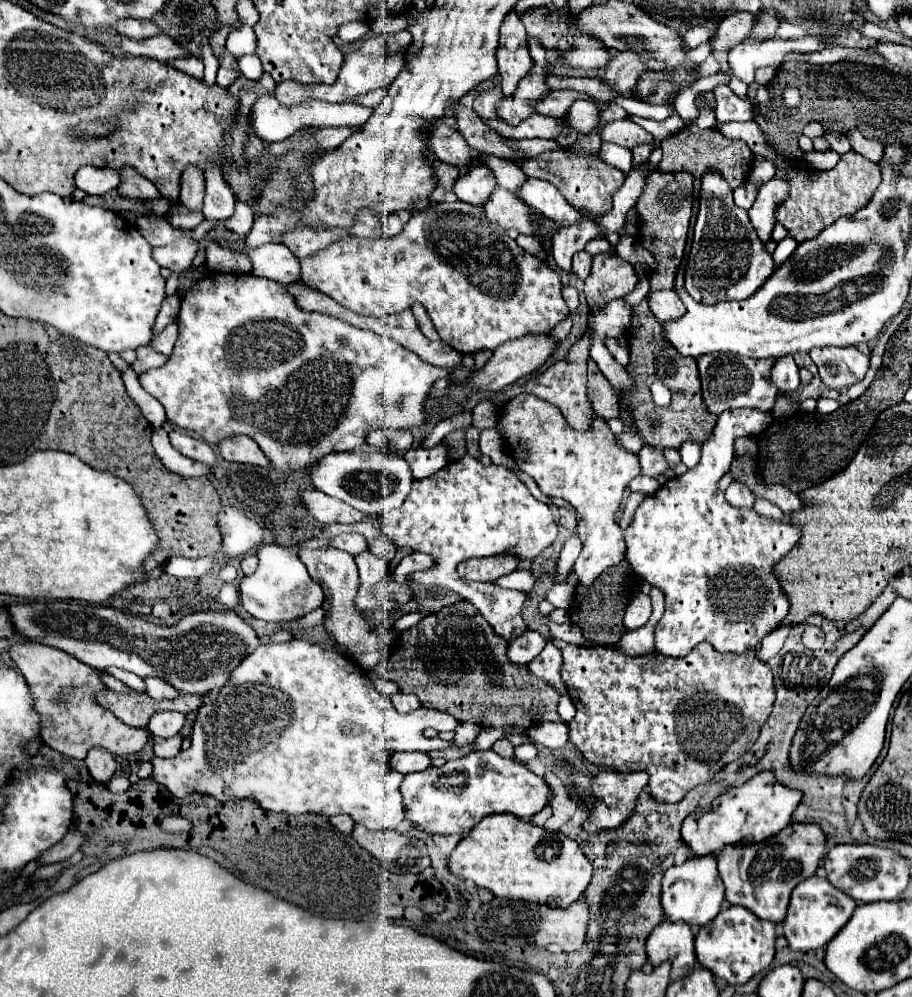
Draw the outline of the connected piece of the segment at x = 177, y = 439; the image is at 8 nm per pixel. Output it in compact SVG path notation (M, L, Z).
M171 432L169 434L171 438L171 444L187 458L193 458L197 462L203 462L207 466L215 466L215 454L213 450L209 448L209 444L205 444L203 440L197 440L193 436L185 436L183 432Z

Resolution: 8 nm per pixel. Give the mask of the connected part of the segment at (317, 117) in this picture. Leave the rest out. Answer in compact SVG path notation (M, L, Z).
M267 94L267 96L261 96L253 104L253 130L265 142L279 142L279 140L285 140L285 138L297 134L305 126L315 126L315 128L321 128L321 126L363 126L371 114L373 114L373 108L365 108L361 104L305 102L297 108L285 108L275 100L273 94Z

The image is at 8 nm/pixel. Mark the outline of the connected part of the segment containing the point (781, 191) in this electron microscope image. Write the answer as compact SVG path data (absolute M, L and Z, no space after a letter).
M771 178L757 194L755 204L747 210L749 220L757 232L757 236L767 244L775 226L775 210L777 204L781 204L781 200L785 200L785 196L789 194L789 182L783 178Z

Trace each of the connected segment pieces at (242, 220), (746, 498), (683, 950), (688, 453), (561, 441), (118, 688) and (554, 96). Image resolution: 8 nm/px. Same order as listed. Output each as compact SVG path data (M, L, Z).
M237 202L233 218L229 222L221 222L221 224L225 224L229 230L239 234L239 238L243 240L251 232L251 226L253 226L253 206L247 202Z
M731 482L731 486L725 490L725 498L729 504L737 508L753 508L753 502L755 502L753 492L749 492L749 488L739 482Z
M661 922L647 938L647 960L651 966L671 962L671 980L681 980L695 970L695 946L693 932L685 922Z
M685 442L683 448L679 448L681 452L681 458L683 458L683 464L687 468L695 468L699 464L699 458L701 458L701 446L697 442Z
M521 392L513 400L509 400L503 408L497 410L497 426L507 434L507 446L509 454L517 462L517 466L535 478L539 490L545 496L563 498L569 502L577 512L577 534L583 542L583 550L573 564L573 572L577 574L577 580L581 586L591 586L593 580L607 568L617 566L625 558L625 540L623 530L617 524L617 514L621 506L621 492L625 486L639 474L639 460L631 452L623 452L621 444L617 444L617 436L609 430L607 420L595 416L591 422L591 428L585 432L573 430L567 420L563 418L561 410L533 394Z
M101 674L101 680L103 680L103 683L113 691L121 693L131 693L133 691L127 685L108 674Z
M555 90L549 96L545 96L545 100L539 100L537 106L533 106L533 110L535 110L535 114L541 114L541 116L563 118L565 112L569 110L569 106L579 98L590 101L601 111L601 107L596 104L589 94L583 94L583 92L577 92L577 90Z

